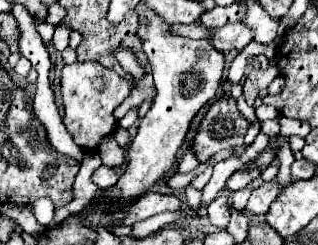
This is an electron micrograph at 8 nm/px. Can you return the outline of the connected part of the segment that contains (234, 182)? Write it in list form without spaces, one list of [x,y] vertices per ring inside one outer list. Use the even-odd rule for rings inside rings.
[[[251,169],[251,171],[237,171],[233,173],[229,179],[227,179],[227,187],[237,191],[237,189],[243,189],[245,185],[249,185],[253,179],[261,177],[261,171],[259,169]]]

